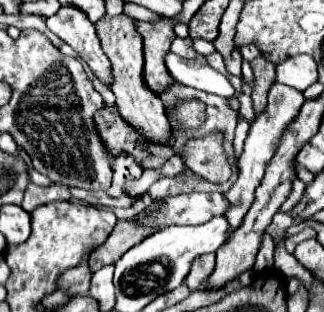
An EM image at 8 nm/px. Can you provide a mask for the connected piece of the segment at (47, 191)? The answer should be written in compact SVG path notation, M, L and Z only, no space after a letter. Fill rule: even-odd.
M29 184L27 190L25 190L25 200L23 200L21 206L27 212L31 212L39 204L53 202L53 200L71 200L71 194L69 194L69 190L65 186L59 186L59 184L51 184L51 186Z

